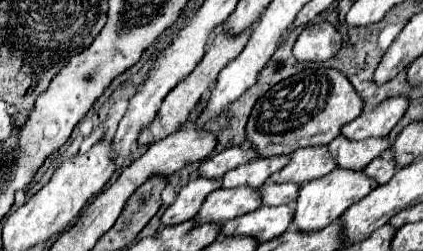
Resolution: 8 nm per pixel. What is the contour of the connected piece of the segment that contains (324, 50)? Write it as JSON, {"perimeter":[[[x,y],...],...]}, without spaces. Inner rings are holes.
{"perimeter":[[[313,23],[299,33],[293,45],[293,55],[297,61],[327,61],[339,47],[341,35],[331,23]]]}

